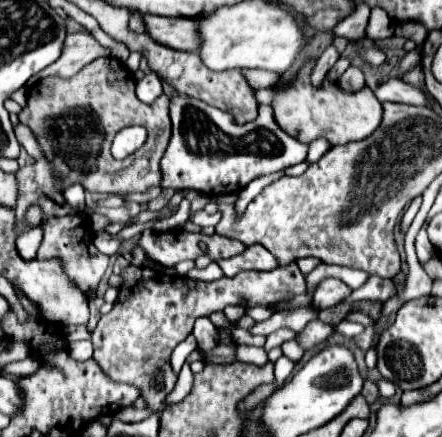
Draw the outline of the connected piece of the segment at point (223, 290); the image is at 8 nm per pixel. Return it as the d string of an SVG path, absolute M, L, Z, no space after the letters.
M296 262L278 266L268 272L240 272L234 278L220 278L216 282L196 282L196 280L186 280L180 276L170 276L166 272L158 272L152 268L134 268L134 266L124 268L122 278L124 282L120 286L114 308L106 316L100 318L96 330L92 332L94 360L102 366L104 372L108 372L108 376L112 376L112 380L136 384L142 390L142 396L146 398L148 408L156 414L162 414L168 408L166 396L172 392L177 382L177 376L170 368L170 354L192 332L196 318L210 316L212 312L222 312L230 304L244 306L244 308L276 306L286 298L306 292L306 280Z

